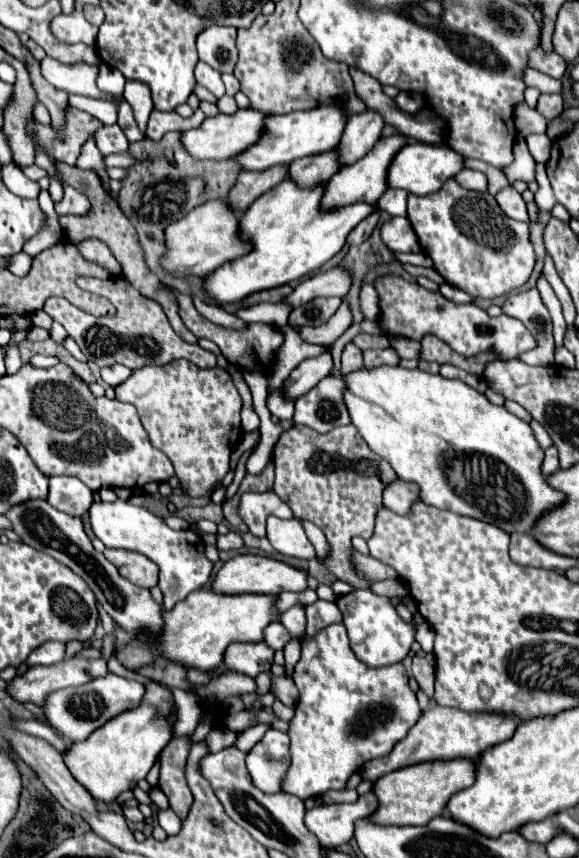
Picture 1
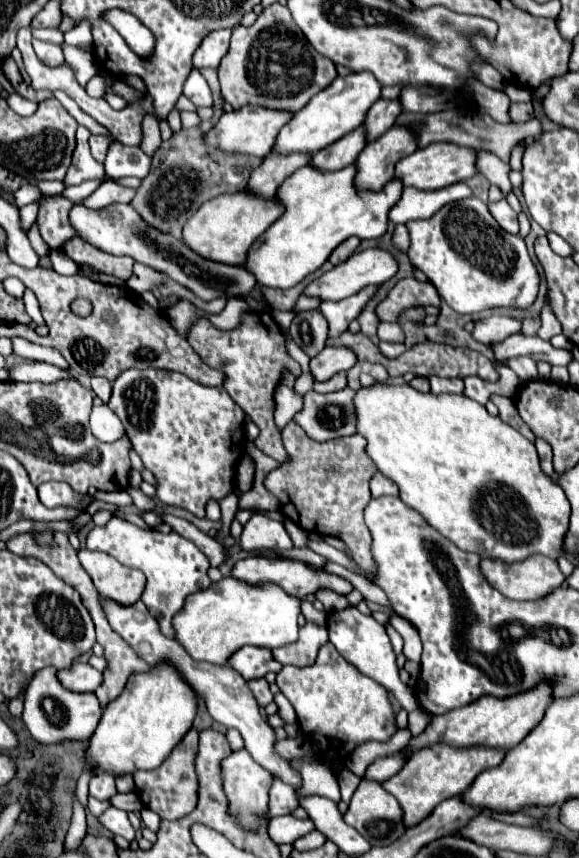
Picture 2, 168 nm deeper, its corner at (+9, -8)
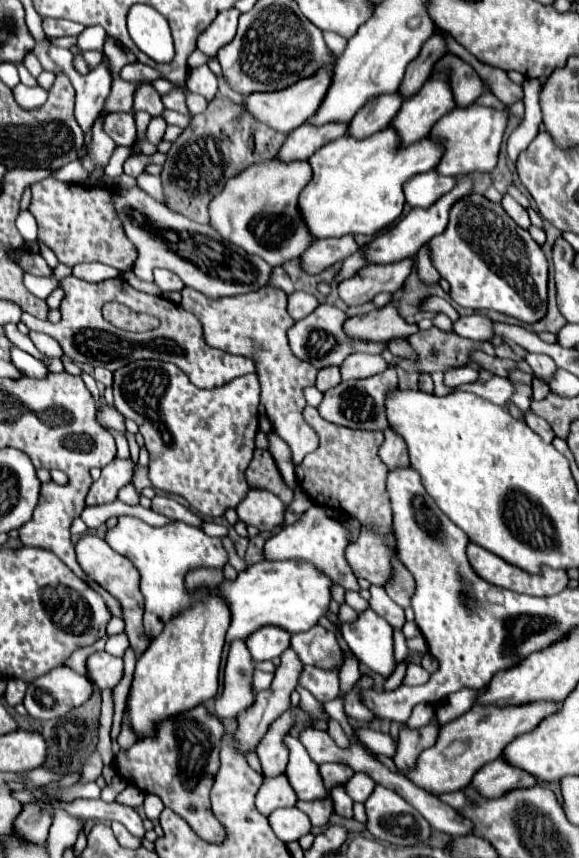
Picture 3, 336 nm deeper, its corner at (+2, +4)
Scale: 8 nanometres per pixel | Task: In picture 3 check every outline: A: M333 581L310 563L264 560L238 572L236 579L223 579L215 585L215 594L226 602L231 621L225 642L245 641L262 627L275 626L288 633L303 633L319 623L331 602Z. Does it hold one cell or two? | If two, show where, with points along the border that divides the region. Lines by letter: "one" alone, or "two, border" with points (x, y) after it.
A: one

